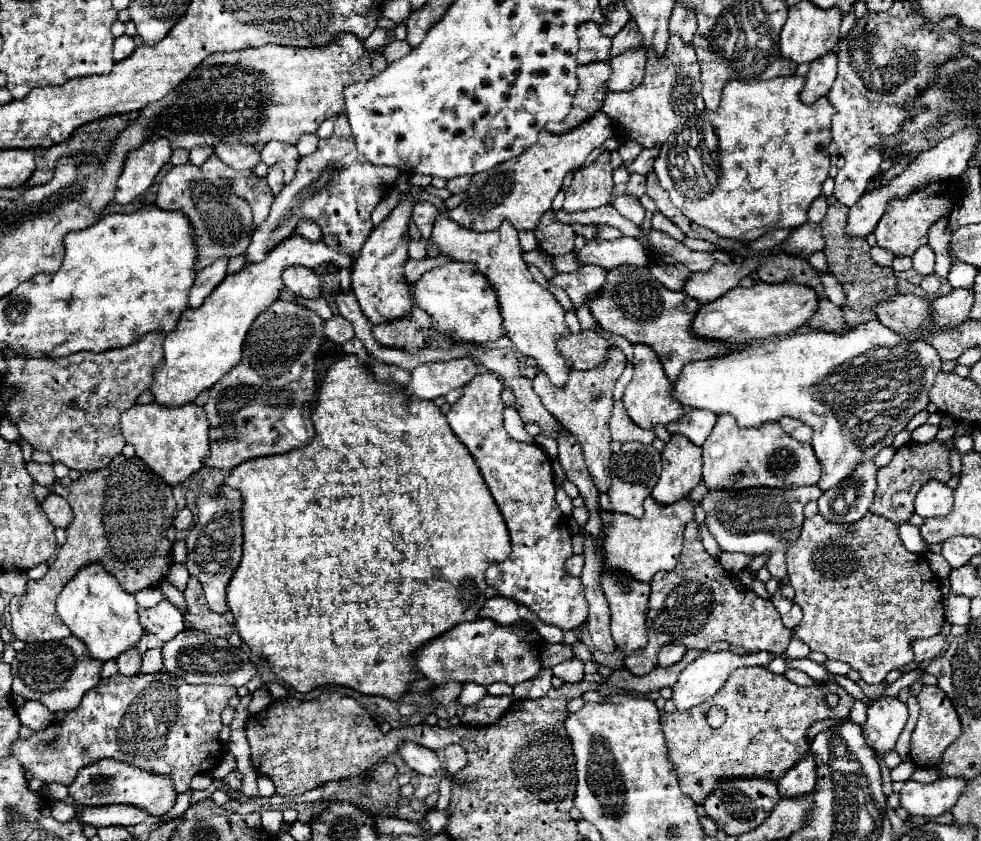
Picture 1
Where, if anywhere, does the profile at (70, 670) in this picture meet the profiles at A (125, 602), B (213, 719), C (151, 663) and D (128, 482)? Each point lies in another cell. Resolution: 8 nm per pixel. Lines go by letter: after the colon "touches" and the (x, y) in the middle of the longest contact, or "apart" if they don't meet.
A: touches (86, 649)
B: touches (84, 695)
C: apart
D: touches (49, 641)

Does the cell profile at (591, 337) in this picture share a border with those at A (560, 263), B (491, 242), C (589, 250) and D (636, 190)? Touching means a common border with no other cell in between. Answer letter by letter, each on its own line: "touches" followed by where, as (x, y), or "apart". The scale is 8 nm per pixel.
A: apart
B: touches (562, 353)
C: apart
D: apart

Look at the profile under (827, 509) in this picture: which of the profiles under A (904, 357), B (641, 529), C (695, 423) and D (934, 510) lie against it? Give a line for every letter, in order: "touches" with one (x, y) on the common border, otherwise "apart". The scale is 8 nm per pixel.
A: touches (848, 477)
B: apart
C: apart
D: apart

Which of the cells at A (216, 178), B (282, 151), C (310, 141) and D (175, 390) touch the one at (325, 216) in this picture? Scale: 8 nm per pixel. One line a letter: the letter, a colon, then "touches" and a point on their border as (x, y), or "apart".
A: touches (268, 213)
B: touches (295, 172)
C: touches (311, 152)
D: touches (271, 250)

